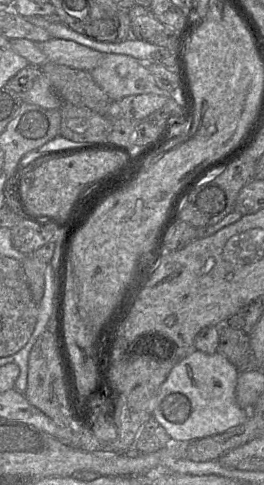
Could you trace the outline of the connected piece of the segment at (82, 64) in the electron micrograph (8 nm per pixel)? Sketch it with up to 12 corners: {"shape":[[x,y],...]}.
{"shape":[[74,41],[37,43],[48,62],[90,72],[104,54]]}

